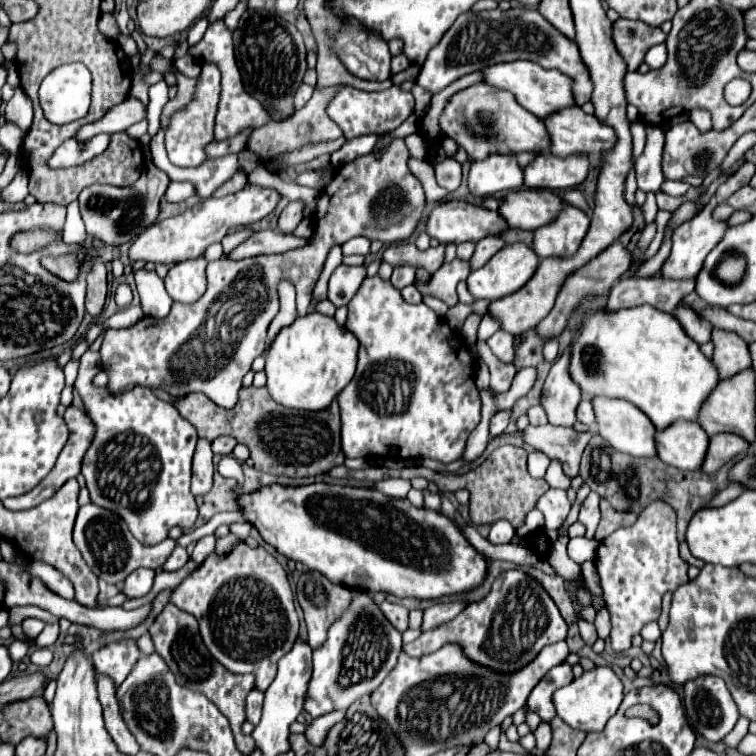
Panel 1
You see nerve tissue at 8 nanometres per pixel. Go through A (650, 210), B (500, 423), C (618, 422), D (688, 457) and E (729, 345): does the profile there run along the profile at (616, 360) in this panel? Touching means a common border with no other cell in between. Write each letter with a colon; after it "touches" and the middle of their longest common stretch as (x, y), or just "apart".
A: apart
B: apart
C: touches (629, 402)
D: touches (675, 423)
E: touches (716, 367)

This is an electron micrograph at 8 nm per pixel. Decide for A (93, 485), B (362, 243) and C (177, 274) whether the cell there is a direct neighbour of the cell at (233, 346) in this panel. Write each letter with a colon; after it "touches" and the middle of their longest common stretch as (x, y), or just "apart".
A: touches (126, 389)
B: touches (357, 236)
C: touches (202, 294)

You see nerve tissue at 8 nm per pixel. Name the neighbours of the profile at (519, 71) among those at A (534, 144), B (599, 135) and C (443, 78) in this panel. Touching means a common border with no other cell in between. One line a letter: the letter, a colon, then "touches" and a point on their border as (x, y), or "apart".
A: touches (515, 99)
B: touches (559, 110)
C: touches (541, 66)

